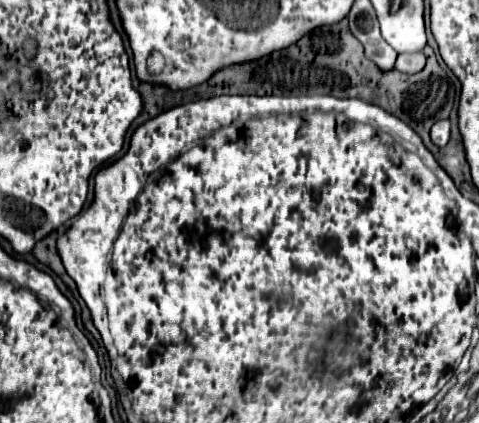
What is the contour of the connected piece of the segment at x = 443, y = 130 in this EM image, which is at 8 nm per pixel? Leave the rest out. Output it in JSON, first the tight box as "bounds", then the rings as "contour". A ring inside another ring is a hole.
{"bounds":[430,119,450,147],"contour":[[[444,119],[444,121],[434,123],[434,127],[432,127],[432,131],[430,131],[430,137],[432,137],[432,143],[434,143],[434,145],[444,147],[444,145],[450,141],[450,121]]]}

